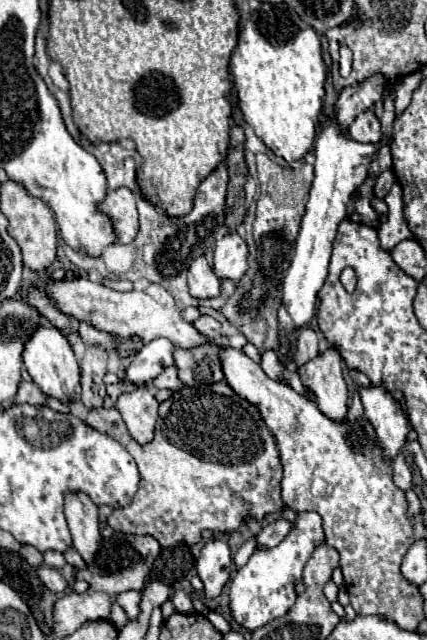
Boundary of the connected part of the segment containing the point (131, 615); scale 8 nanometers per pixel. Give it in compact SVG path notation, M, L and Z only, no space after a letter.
M123 591L115 599L115 603L121 605L123 611L127 613L129 621L135 621L139 617L139 601L141 601L141 595L137 591Z

